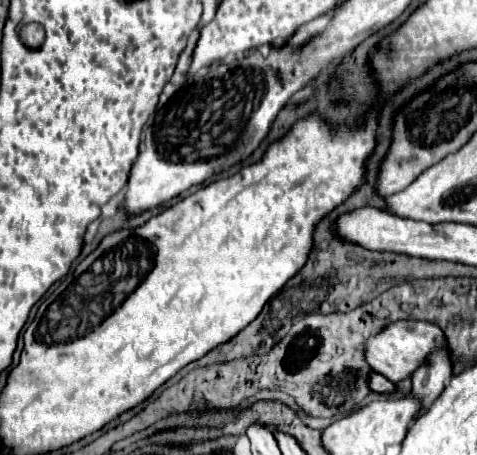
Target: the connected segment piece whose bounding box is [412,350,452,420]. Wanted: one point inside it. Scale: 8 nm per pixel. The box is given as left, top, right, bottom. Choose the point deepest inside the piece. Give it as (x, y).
(428, 382)

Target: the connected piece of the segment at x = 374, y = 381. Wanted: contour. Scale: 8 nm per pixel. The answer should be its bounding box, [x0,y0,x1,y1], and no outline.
[370,372,396,394]

